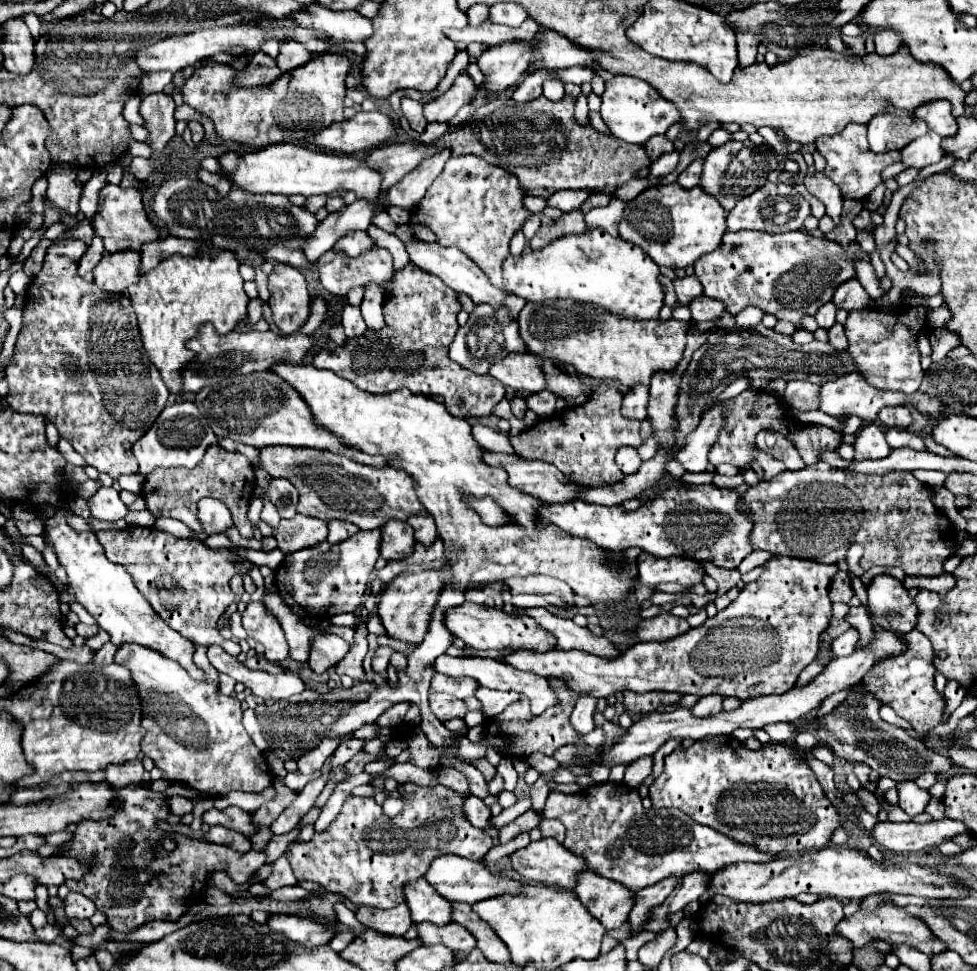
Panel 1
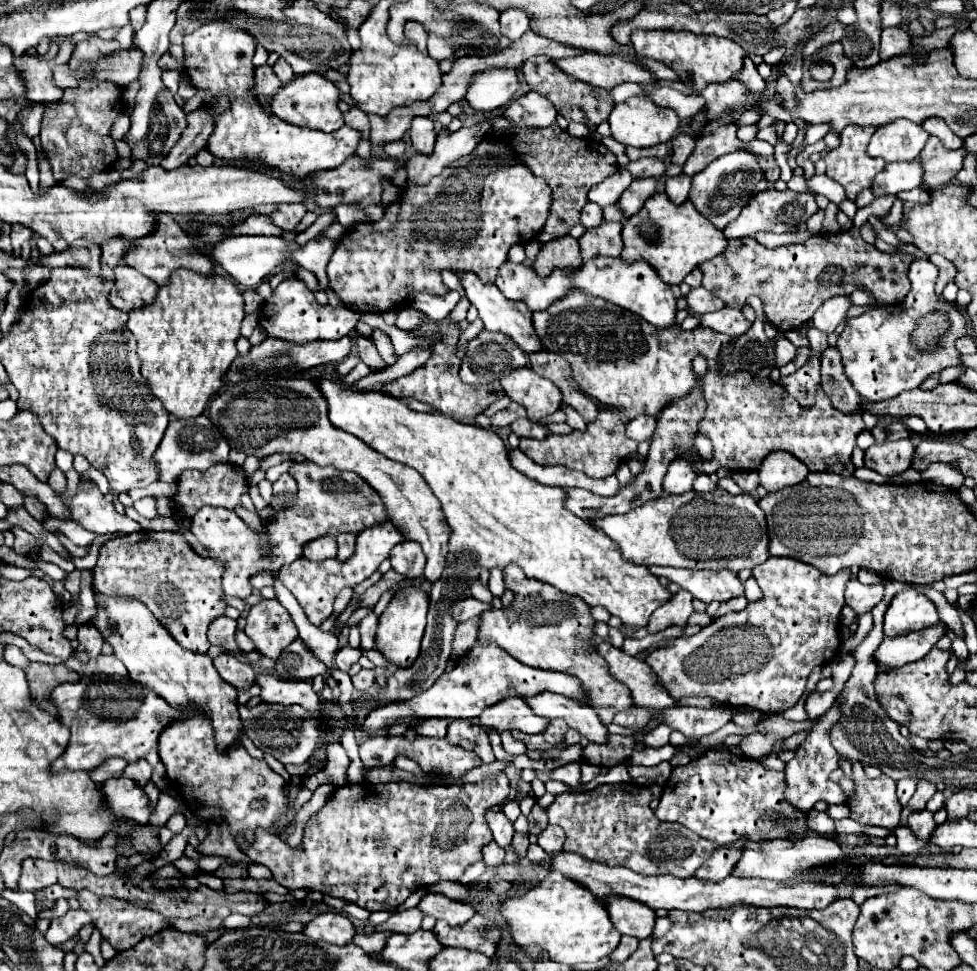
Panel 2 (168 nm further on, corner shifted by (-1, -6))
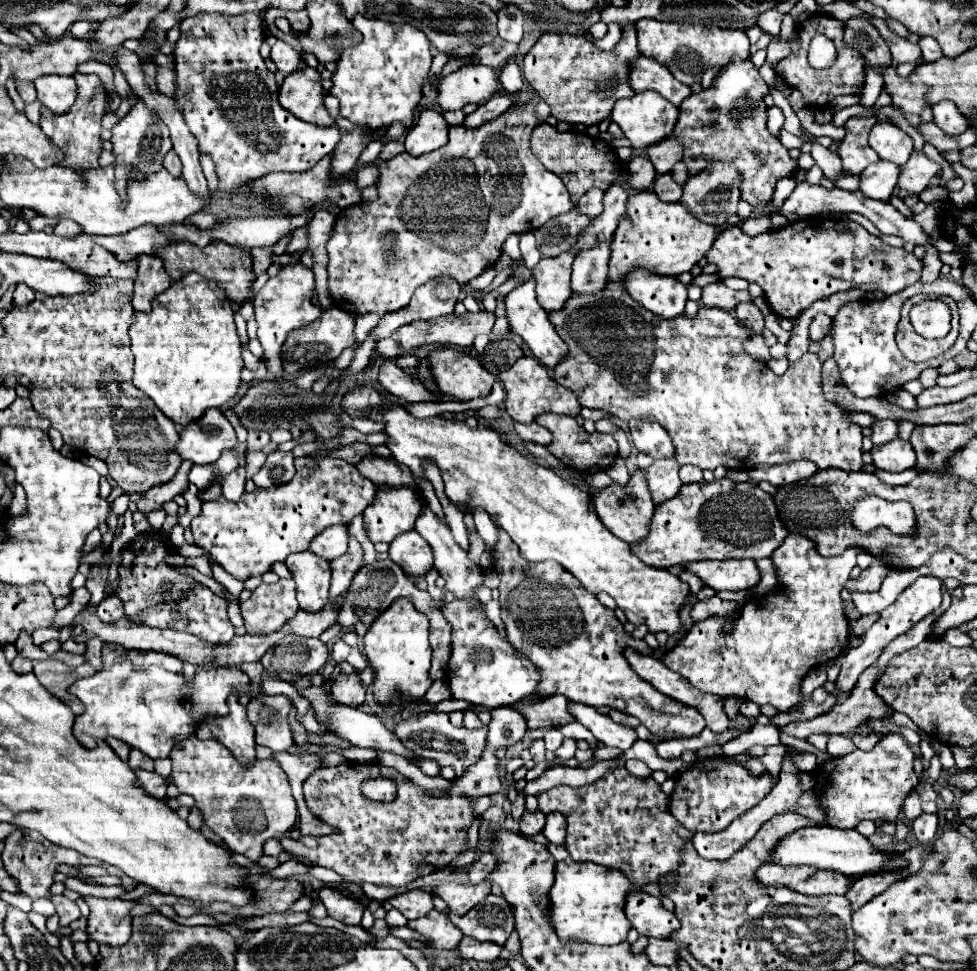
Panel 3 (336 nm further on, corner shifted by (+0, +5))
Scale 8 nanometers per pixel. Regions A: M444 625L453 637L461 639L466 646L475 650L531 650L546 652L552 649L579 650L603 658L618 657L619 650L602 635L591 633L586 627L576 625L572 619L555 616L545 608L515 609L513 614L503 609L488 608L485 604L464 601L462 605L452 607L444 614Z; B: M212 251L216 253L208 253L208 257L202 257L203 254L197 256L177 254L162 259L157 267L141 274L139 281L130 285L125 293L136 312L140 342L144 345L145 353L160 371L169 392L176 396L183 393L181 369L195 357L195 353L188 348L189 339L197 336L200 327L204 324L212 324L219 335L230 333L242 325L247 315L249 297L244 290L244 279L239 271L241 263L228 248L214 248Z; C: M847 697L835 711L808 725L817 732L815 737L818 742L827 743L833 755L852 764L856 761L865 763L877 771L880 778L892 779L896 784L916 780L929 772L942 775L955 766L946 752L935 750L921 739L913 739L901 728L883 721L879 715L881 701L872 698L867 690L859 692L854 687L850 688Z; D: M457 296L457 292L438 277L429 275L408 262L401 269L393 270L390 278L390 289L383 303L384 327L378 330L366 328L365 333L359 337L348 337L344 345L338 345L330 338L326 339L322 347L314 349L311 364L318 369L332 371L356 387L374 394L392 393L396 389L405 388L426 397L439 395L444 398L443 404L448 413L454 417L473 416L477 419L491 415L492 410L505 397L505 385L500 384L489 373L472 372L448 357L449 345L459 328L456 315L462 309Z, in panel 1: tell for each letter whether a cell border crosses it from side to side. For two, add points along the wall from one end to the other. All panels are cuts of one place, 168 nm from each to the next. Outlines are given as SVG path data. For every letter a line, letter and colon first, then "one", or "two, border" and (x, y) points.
A: two, border (515, 612), (530, 616), (539, 624), (552, 637), (555, 648)
B: one
C: one
D: one

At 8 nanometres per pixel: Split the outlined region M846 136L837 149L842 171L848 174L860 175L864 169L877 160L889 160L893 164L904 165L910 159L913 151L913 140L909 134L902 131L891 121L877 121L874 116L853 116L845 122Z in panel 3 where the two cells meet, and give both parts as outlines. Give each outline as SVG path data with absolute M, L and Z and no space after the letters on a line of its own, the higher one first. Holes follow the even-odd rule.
M875 115L861 118L853 116L845 122L846 136L837 149L842 171L860 175L868 165L880 159L876 151L869 146L869 132L876 122Z
M877 121L869 132L869 146L882 160L904 165L913 151L913 140L891 121Z

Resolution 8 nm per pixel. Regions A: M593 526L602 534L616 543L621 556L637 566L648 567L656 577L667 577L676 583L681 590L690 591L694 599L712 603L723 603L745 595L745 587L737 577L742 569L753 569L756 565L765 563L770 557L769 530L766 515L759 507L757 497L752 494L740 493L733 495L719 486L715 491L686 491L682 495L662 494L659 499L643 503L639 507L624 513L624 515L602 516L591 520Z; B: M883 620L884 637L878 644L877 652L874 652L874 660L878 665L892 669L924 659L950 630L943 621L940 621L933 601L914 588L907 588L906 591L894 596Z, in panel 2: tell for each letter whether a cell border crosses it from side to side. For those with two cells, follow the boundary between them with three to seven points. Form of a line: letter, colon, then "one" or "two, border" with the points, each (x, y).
A: two, border (648, 567), (650, 565), (667, 565), (688, 567), (690, 569), (729, 569), (737, 572)
B: two, border (939, 621), (924, 629), (899, 635), (884, 636)

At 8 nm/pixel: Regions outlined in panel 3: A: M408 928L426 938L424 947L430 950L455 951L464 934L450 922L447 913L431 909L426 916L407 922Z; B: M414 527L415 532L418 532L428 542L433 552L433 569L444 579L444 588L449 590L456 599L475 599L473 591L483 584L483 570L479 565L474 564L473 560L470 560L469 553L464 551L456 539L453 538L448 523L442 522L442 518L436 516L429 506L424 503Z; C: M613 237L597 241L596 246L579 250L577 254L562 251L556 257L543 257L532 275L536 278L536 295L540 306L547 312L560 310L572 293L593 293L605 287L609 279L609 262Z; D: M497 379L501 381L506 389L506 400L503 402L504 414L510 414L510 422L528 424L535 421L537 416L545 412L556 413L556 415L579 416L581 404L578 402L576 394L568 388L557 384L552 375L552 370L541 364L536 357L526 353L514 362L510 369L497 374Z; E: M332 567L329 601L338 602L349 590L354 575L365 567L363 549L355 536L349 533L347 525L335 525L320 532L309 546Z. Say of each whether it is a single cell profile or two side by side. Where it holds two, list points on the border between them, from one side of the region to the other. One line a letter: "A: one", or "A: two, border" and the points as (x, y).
A: one
B: one
C: two, border (575, 254), (571, 264), (570, 277), (570, 287), (573, 292)
D: one
E: two, border (349, 533), (347, 535), (346, 550), (329, 561)

